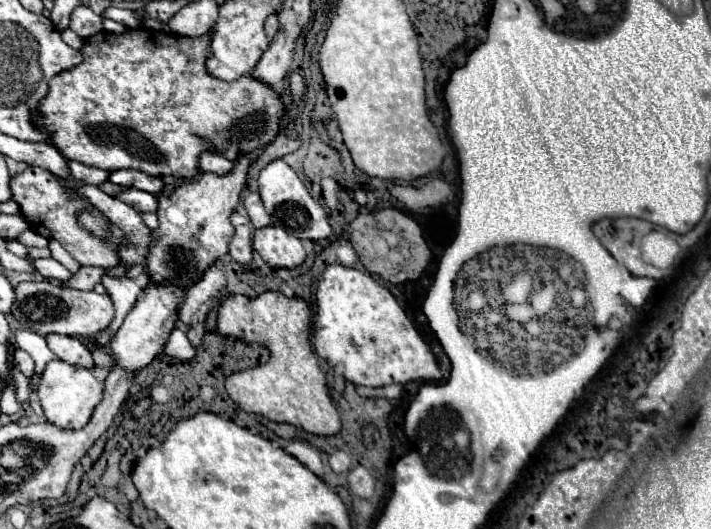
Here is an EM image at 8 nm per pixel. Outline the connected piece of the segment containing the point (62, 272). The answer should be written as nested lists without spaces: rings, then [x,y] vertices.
[[[26,257],[28,259],[28,263],[32,265],[32,267],[36,267],[38,269],[38,273],[42,275],[42,277],[46,277],[46,279],[60,279],[60,281],[66,281],[66,279],[70,279],[72,277],[72,273],[68,271],[68,269],[64,269],[58,261],[54,261],[52,257],[48,257],[48,259],[34,259],[34,257]]]

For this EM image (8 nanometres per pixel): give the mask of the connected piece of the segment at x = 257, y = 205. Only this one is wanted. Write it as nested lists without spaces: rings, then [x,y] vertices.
[[[248,193],[248,197],[244,199],[244,207],[246,207],[246,211],[250,215],[250,221],[252,221],[252,225],[256,229],[270,225],[270,215],[266,213],[266,209],[264,209],[262,199],[260,199],[258,193]]]

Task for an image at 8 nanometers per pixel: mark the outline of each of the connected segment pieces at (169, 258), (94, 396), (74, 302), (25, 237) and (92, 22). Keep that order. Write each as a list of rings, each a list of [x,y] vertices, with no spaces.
[[[240,153],[226,175],[200,173],[194,181],[176,187],[170,197],[156,195],[160,225],[152,231],[154,245],[150,245],[150,257],[146,257],[146,271],[154,281],[166,279],[190,289],[218,257],[228,253],[228,241],[234,235],[230,215],[240,203],[250,165],[252,155]]]
[[[54,359],[44,367],[42,383],[38,389],[40,403],[44,407],[48,421],[62,429],[82,429],[90,421],[94,407],[102,401],[102,393],[104,393],[104,381],[94,377],[94,369],[70,365],[62,359]]]
[[[22,281],[22,283],[14,285],[14,295],[16,295],[16,299],[12,303],[10,315],[24,329],[30,329],[38,335],[46,335],[50,331],[64,333],[70,337],[90,335],[90,333],[106,329],[114,317],[114,307],[112,307],[108,295],[98,295],[94,291],[56,287],[50,281]]]
[[[26,229],[18,239],[20,239],[26,247],[46,247],[46,245],[48,245],[48,239],[44,239],[42,235],[34,233],[32,229]]]
[[[78,7],[76,11],[72,11],[70,15],[70,29],[80,35],[82,39],[92,37],[94,33],[102,31],[102,17],[96,15],[92,9],[88,7]]]

